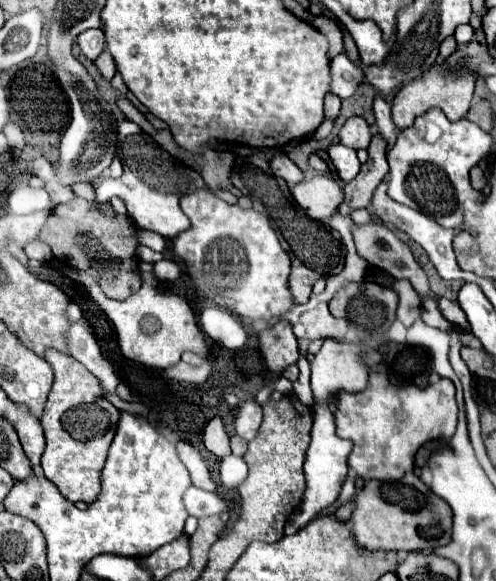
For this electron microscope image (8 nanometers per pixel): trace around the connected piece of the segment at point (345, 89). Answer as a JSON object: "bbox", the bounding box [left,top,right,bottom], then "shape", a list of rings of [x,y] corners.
{"bbox":[331,55,363,99],"shape":[[[337,55],[335,59],[331,59],[331,93],[347,99],[357,91],[357,80],[363,80],[360,67],[353,65],[345,55]]]}

